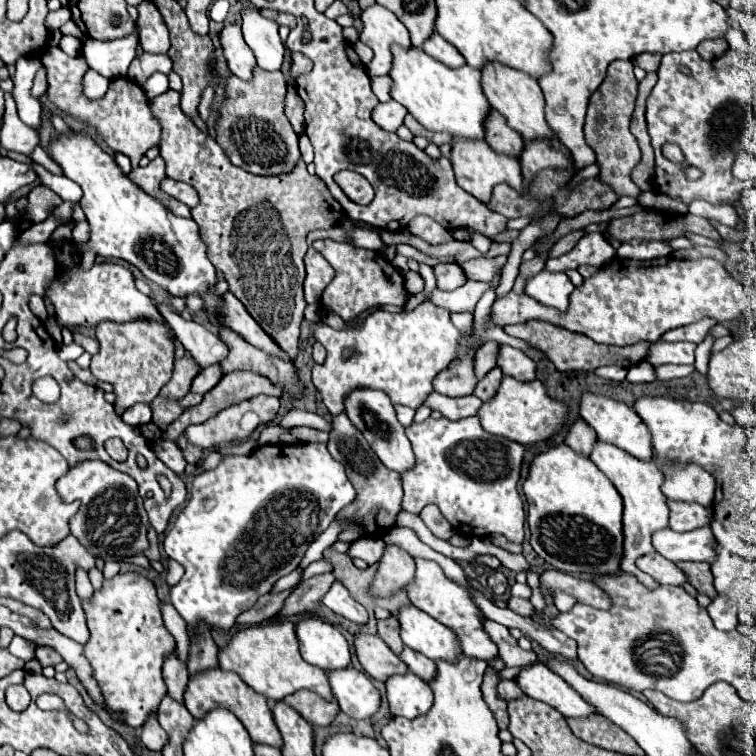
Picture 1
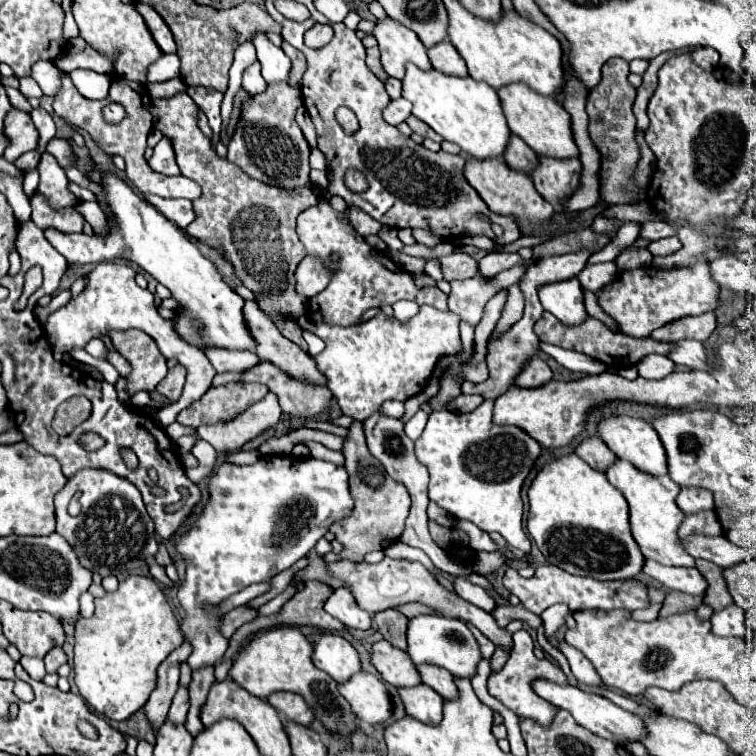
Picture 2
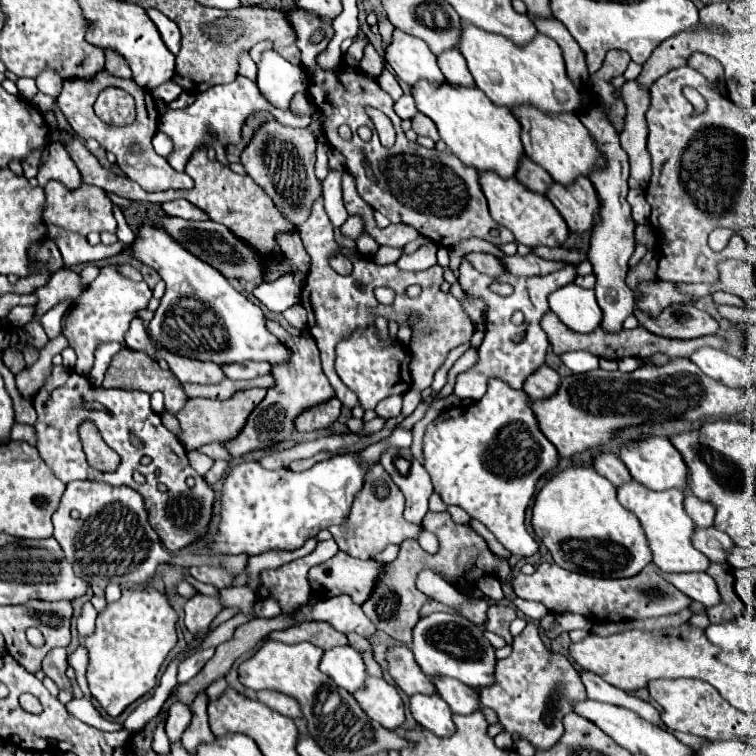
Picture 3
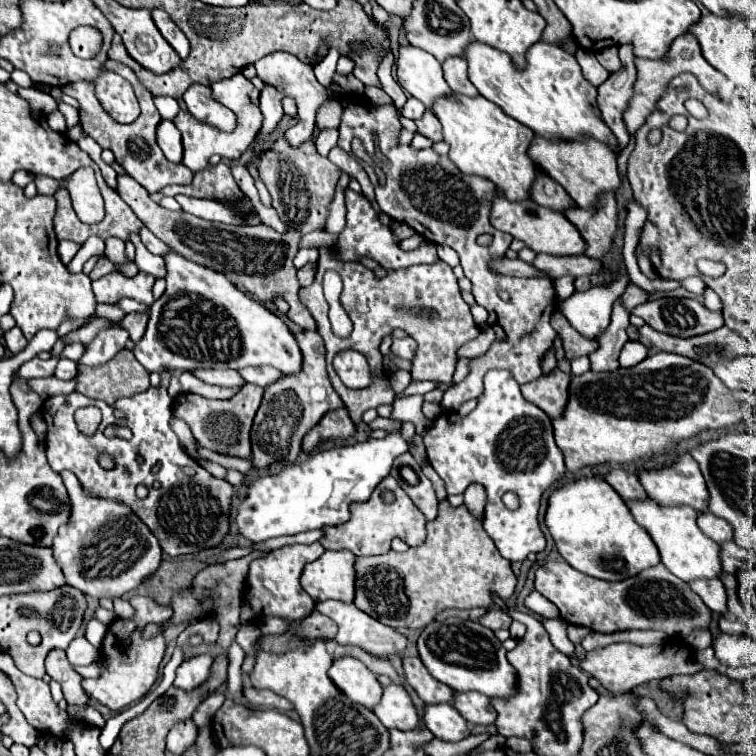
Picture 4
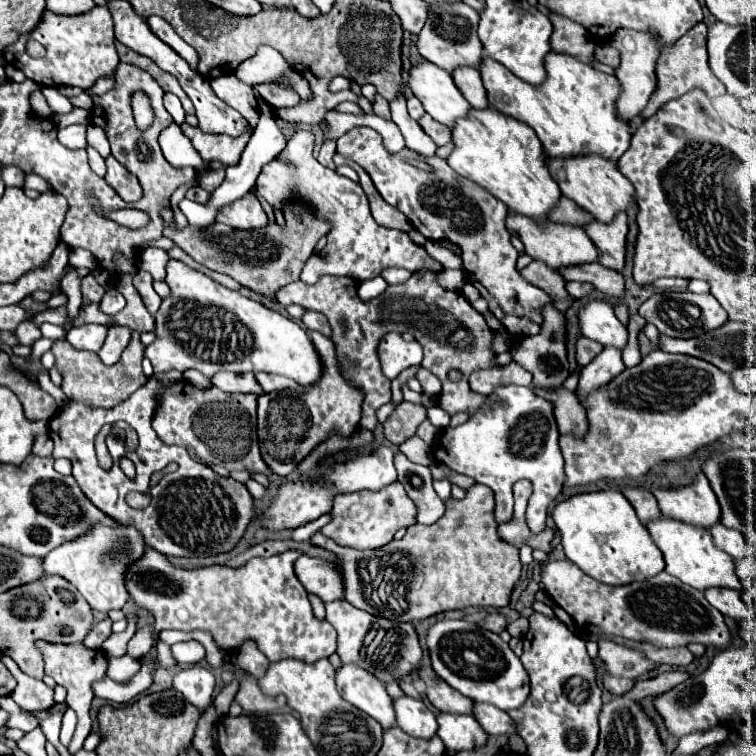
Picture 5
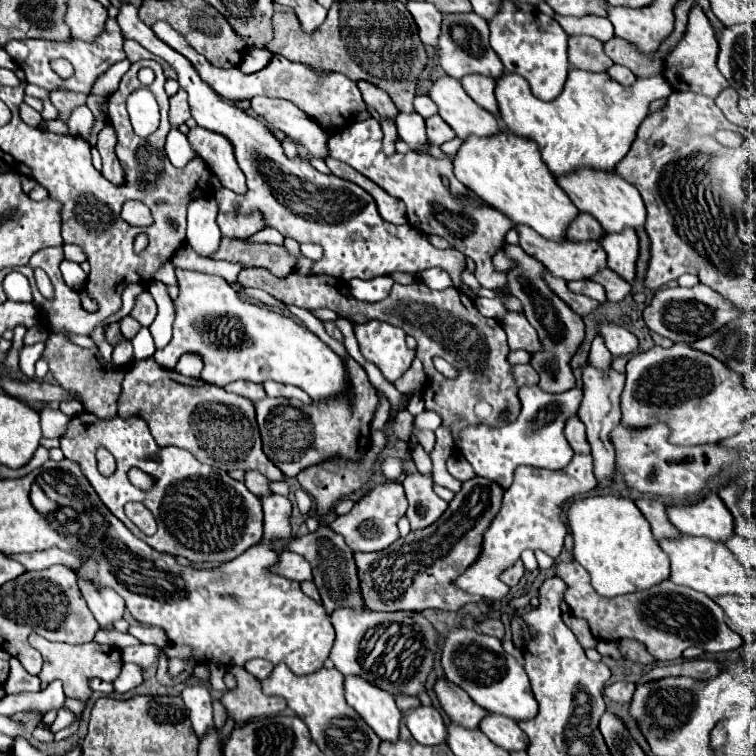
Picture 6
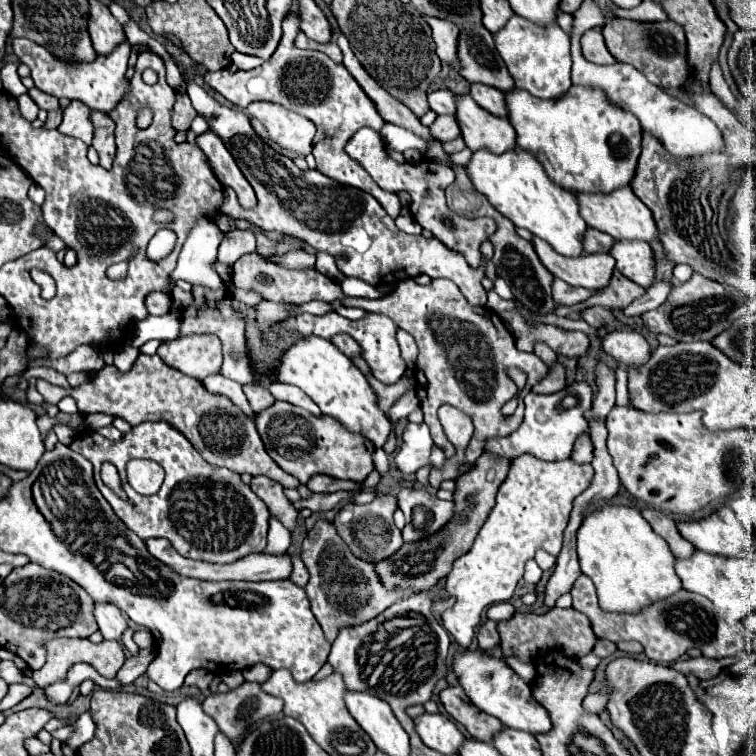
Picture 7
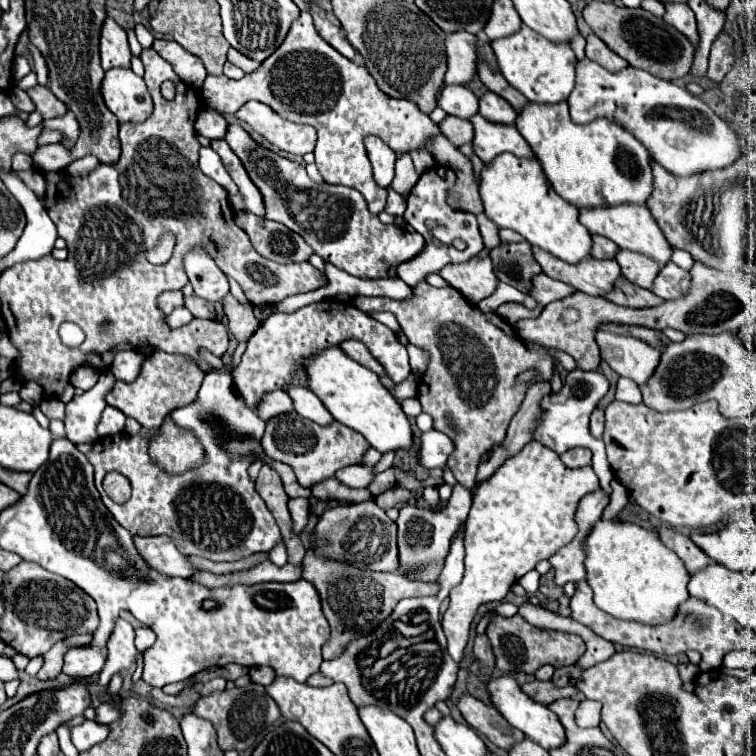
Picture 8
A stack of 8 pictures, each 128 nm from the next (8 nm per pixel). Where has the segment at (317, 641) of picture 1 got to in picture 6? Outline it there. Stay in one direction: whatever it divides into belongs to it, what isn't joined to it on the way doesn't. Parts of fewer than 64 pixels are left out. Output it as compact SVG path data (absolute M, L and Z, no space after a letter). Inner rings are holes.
M348 676L344 680L344 690L346 702L360 714L360 718L382 742L398 742L398 724L402 714L396 708L394 696L388 696L388 692L368 684L358 676Z

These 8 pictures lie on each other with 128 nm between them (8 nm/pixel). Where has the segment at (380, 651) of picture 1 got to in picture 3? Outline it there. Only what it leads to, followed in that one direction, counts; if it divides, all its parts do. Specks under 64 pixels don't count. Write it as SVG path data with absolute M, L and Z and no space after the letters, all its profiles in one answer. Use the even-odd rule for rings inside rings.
M394 646L388 650L386 660L390 664L390 676L408 696L414 696L414 694L434 696L436 694L436 686L432 684L428 676L424 676L424 672L420 672L420 666L416 664L410 648Z

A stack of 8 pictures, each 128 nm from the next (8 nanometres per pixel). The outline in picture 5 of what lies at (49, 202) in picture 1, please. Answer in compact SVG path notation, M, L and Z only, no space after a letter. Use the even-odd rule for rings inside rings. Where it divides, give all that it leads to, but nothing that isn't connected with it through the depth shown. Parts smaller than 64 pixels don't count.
M26 174L24 188L32 188L32 190L38 190L38 192L48 192L50 190L50 186L46 186L46 180L42 180L36 174Z

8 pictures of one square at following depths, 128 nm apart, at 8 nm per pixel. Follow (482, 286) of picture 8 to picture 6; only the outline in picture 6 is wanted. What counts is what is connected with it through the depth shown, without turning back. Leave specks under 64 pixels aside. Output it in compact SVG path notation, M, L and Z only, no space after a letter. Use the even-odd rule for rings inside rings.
M124 4L120 8L118 24L124 38L140 42L146 50L160 56L176 70L180 86L188 92L192 118L198 122L198 126L218 132L232 142L234 156L248 182L248 192L236 194L228 188L216 190L214 196L220 204L220 212L252 212L252 208L256 208L262 212L268 228L276 228L280 234L290 236L296 242L320 244L324 248L324 256L320 262L314 262L312 274L328 274L348 282L352 278L370 280L376 276L390 276L394 272L420 274L428 268L440 268L450 274L454 288L462 292L470 290L470 286L462 282L462 272L466 268L466 256L462 252L456 248L434 248L428 242L428 236L410 224L388 224L378 214L374 198L360 186L332 174L320 174L310 166L308 160L288 160L280 142L276 142L270 130L260 120L244 114L216 96L216 92L198 76L190 60L156 38L152 28L138 18L138 10L132 4ZM350 234L358 234L354 242L346 242Z

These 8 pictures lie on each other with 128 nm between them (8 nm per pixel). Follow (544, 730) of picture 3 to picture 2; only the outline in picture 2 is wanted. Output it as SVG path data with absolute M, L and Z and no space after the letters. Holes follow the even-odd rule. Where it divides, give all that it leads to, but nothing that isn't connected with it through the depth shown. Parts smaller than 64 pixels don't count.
M522 628L520 632L512 634L512 640L514 640L514 648L512 648L512 654L508 658L508 662L504 664L504 668L496 670L496 672L490 672L490 678L488 678L488 692L490 696L494 696L498 702L502 702L508 710L512 710L514 714L518 714L518 718L530 718L534 722L538 722L540 726L550 726L558 708L554 704L548 704L548 700L536 696L536 692L532 692L532 682L542 678L542 680L552 680L556 684L570 684L566 674L562 672L560 666L552 666L550 660L546 658L536 658L534 654L534 642L530 638L530 634Z

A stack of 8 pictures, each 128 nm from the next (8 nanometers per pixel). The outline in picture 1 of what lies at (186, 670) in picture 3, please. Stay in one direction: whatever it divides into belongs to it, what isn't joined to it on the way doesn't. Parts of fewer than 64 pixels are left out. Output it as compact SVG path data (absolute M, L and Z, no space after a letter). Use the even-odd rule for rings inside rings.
M270 444L270 446L258 446L258 448L256 448L252 454L248 454L248 456L228 456L228 458L224 458L224 462L220 462L216 468L200 472L200 474L194 478L192 496L190 496L186 508L180 512L180 516L178 516L178 520L176 520L176 524L174 524L174 528L172 528L172 530L168 532L168 536L164 538L164 552L166 552L172 560L176 560L176 562L180 562L180 564L184 566L184 576L182 576L182 580L170 590L170 600L172 600L174 608L178 610L178 614L186 620L188 628L206 626L210 632L216 630L216 632L228 636L230 628L234 626L236 616L238 616L240 612L248 610L248 608L258 600L258 596L268 594L270 588L272 588L272 584L274 584L278 578L290 574L290 572L300 564L300 560L302 560L304 552L308 550L312 538L316 538L318 534L322 534L322 532L330 526L330 522L336 518L336 514L338 514L342 508L346 508L346 506L354 500L354 496L356 496L356 492L354 492L350 480L346 478L344 466L342 466L340 462L336 462L336 460L330 456L330 452L326 450L326 444Z

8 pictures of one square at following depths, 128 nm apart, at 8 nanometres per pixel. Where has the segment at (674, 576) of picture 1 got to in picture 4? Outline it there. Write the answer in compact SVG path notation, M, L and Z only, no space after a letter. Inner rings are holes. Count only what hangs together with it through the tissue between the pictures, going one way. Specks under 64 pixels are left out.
M718 578L712 580L694 580L690 582L690 588L704 600L704 604L718 614L726 612L726 602L728 602L728 594L724 584Z

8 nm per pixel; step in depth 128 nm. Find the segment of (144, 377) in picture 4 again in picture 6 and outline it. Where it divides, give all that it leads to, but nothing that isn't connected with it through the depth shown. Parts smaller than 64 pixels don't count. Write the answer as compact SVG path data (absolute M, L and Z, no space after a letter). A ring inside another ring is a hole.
M130 314L122 318L122 334L126 334L126 336L134 336L138 330L140 330L140 322L138 322L136 318L132 318ZM52 334L46 340L42 358L48 360L50 372L60 382L60 386L64 386L70 392L78 392L82 396L82 404L88 412L100 418L116 416L116 400L120 394L120 382L128 366L116 366L112 362L104 362L100 352L94 352L94 348L80 348L64 340L64 336L52 336Z

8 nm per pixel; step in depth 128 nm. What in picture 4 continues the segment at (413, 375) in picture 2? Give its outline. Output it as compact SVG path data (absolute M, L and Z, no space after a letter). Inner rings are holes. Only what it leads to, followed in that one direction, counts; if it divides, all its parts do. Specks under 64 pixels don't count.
M340 350L334 356L334 370L348 388L366 388L370 384L368 362L356 350Z

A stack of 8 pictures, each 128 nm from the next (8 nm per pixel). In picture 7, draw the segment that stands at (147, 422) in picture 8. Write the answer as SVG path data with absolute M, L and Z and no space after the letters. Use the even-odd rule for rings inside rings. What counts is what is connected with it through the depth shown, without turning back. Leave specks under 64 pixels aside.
M140 354L132 370L126 374L118 372L116 366L106 364L92 382L82 384L78 388L64 390L46 380L38 380L36 386L38 392L44 396L44 400L50 404L58 404L60 398L70 394L76 400L82 414L104 412L104 414L120 416L132 426L148 420L152 422L166 420L172 426L176 426L196 446L202 458L214 466L226 466L228 470L234 470L238 474L242 472L248 472L252 476L264 474L280 482L284 488L298 490L300 486L300 482L294 476L288 476L288 472L272 464L272 458L266 454L266 448L256 432L252 418L248 418L242 410L238 414L238 408L228 398L208 394L200 380L186 376L176 368L170 368L168 364L162 362L158 354L154 356Z

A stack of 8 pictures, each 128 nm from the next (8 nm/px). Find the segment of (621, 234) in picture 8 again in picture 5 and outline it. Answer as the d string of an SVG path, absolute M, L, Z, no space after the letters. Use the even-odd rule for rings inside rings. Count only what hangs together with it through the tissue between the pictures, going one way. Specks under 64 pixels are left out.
M574 156L568 160L546 160L552 178L558 182L562 196L576 202L580 208L588 210L598 222L608 224L616 214L626 212L636 202L636 190L632 182L620 174L614 162L604 160L602 156Z

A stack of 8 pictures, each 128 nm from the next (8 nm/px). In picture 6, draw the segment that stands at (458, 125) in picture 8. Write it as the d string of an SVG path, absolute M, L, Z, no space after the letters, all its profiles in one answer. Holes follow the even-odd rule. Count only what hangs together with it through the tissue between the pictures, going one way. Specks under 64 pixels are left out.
M432 116L426 120L426 134L428 134L428 140L438 146L456 136L452 132L452 128L448 128L448 124L444 124L444 120L440 120L440 116Z

